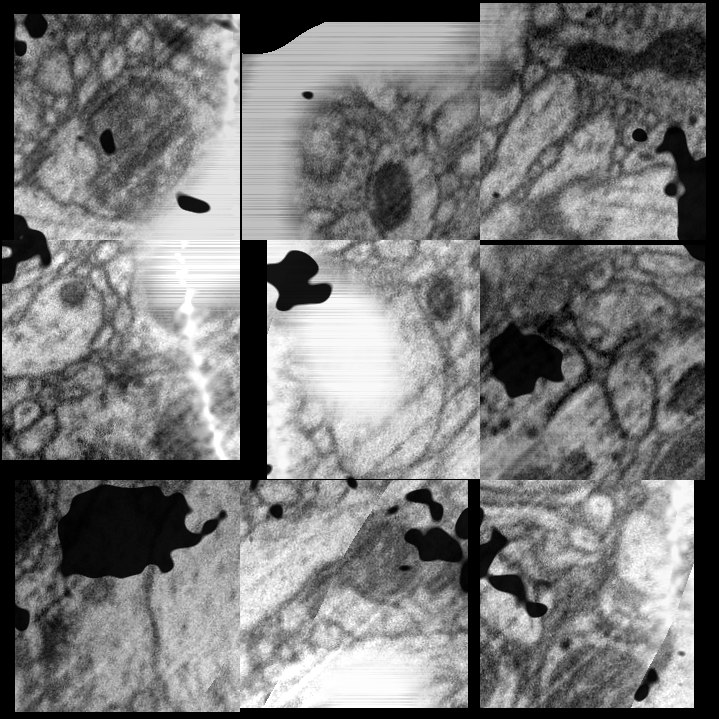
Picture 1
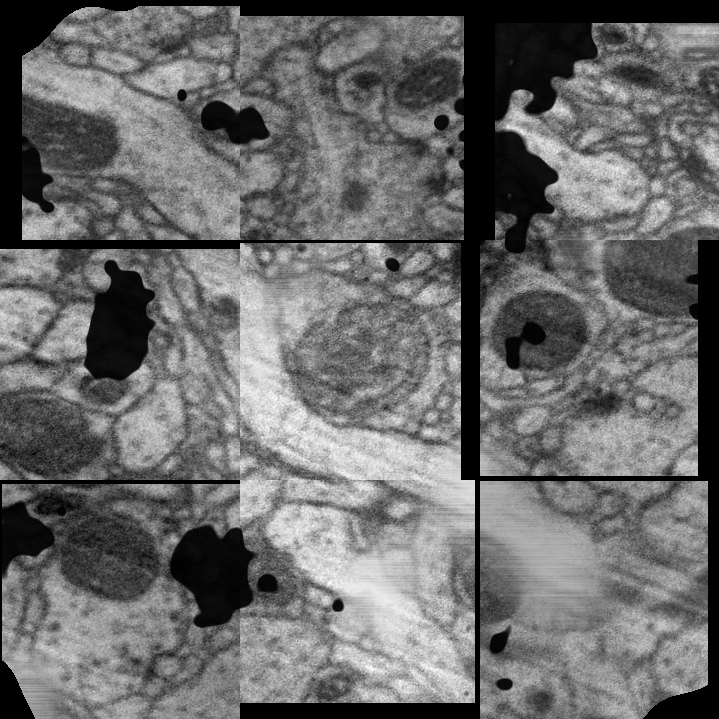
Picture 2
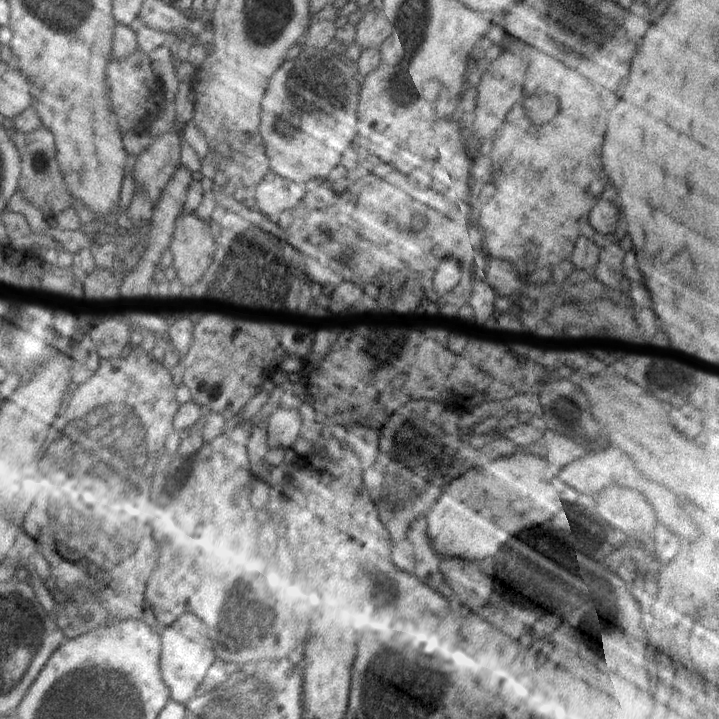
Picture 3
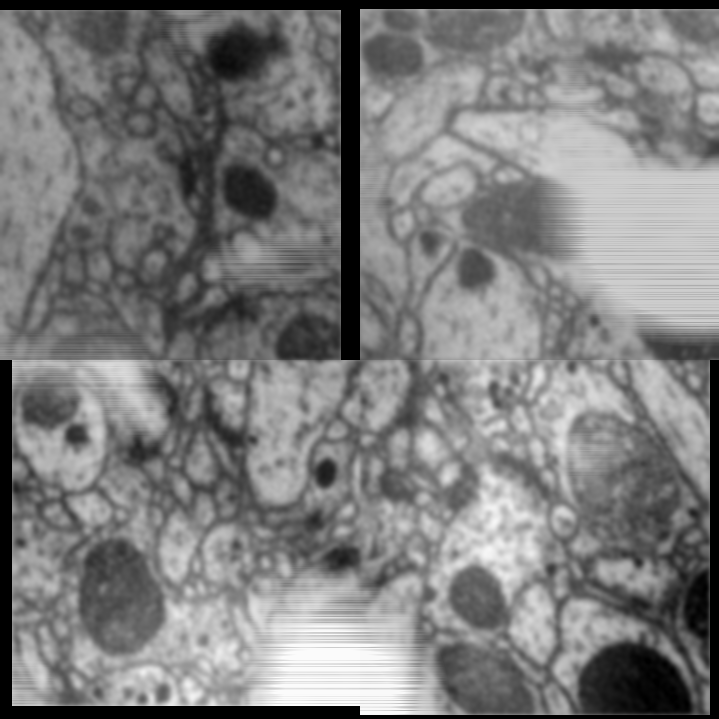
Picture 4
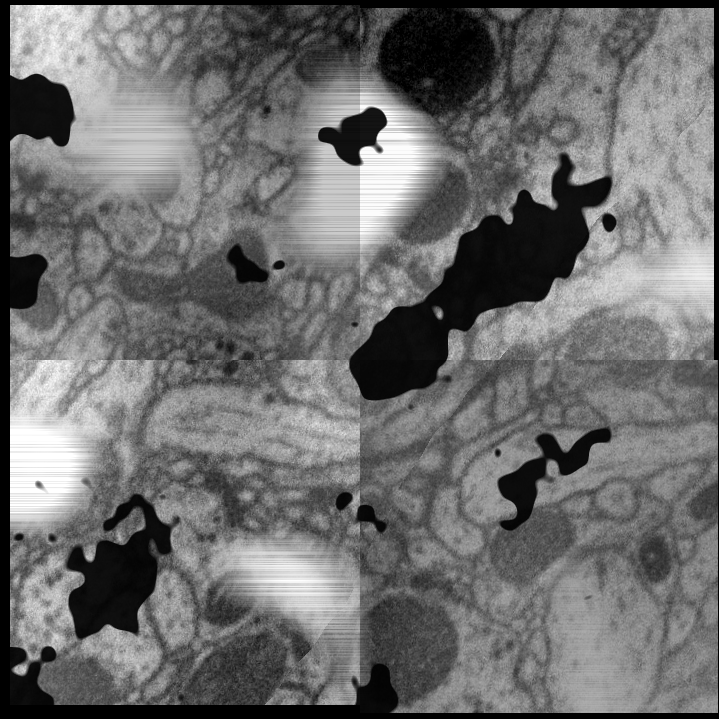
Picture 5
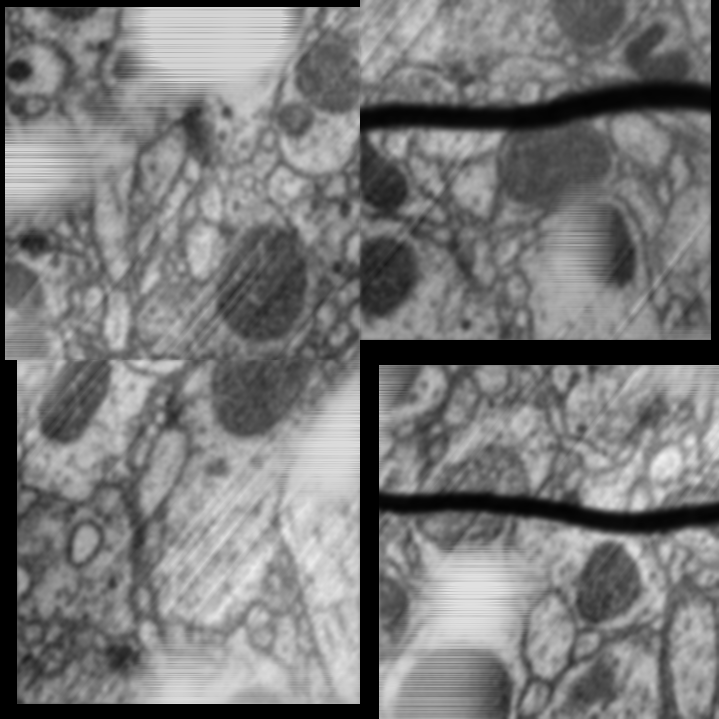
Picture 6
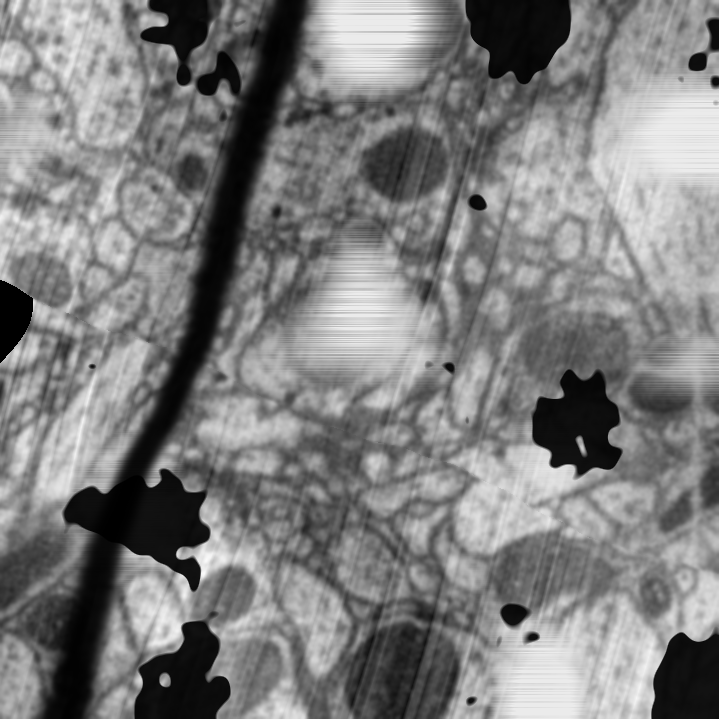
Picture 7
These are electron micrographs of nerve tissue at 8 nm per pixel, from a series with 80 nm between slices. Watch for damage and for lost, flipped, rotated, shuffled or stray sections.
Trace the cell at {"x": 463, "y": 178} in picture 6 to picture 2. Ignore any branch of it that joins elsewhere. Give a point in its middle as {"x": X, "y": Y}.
{"x": 248, "y": 497}

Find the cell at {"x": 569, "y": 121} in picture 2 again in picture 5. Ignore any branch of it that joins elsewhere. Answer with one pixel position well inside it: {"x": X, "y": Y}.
{"x": 215, "y": 85}

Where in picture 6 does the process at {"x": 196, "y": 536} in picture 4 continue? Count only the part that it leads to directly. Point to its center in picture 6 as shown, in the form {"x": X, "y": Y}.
{"x": 204, "y": 245}

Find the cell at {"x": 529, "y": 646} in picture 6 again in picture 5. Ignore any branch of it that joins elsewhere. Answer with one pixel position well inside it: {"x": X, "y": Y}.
{"x": 173, "y": 609}

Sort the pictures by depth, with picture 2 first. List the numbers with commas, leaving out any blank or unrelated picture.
2, 1, 5, 7, 4, 3, 6

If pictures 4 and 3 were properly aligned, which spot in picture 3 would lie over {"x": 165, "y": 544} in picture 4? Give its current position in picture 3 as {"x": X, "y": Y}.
{"x": 199, "y": 230}

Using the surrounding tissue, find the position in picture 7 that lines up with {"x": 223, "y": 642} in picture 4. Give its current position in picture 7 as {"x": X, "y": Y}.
{"x": 166, "y": 300}

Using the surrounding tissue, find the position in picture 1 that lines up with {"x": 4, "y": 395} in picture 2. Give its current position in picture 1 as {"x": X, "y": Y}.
{"x": 650, "y": 473}

